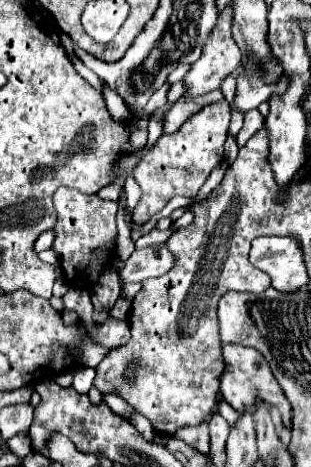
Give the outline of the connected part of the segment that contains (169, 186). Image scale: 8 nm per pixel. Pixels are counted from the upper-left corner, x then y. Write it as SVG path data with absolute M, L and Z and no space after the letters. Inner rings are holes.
M213 102L187 118L183 126L169 136L161 136L155 146L145 152L133 170L133 178L141 188L141 200L133 210L133 224L143 226L155 212L165 208L173 196L195 196L211 170L225 160L223 144L227 140L229 104Z

